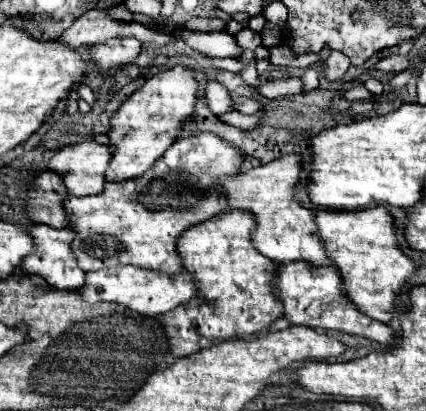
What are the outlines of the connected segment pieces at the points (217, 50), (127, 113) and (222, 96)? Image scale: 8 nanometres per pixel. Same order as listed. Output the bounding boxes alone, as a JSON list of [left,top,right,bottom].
[[181,32,243,58],[105,66,197,182],[205,80,235,116]]

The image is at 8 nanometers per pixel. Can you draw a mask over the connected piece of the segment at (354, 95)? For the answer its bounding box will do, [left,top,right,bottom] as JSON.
[341,85,375,102]

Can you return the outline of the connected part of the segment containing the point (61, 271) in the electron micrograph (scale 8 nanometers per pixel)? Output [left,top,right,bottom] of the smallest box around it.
[23,224,85,290]

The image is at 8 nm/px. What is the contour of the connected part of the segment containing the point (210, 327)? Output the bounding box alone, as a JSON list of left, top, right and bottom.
[177,210,283,340]

